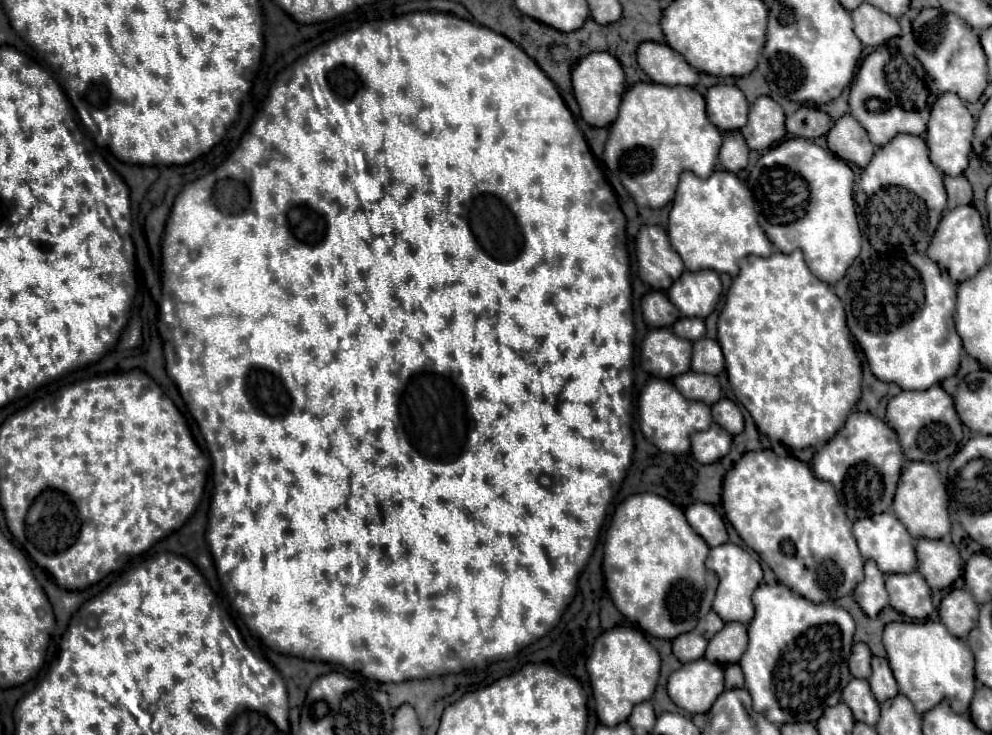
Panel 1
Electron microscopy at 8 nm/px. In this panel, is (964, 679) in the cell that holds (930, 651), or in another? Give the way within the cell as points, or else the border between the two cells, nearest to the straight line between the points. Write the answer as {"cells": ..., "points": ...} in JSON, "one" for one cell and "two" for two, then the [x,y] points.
{"cells":"one","points":[[946,667],[956,667]]}

